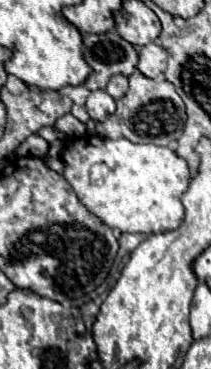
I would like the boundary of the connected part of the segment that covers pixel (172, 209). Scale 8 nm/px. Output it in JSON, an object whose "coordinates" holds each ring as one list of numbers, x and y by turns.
{"coordinates":[[88,134,70,142,64,148,60,160,64,162,64,178,74,188,78,200,82,200,82,204,102,220,102,224,130,234,160,234,176,230,182,224,186,212,182,206,182,196,188,190,190,172,186,162,170,148,154,144,134,144,126,138,108,140]]}

